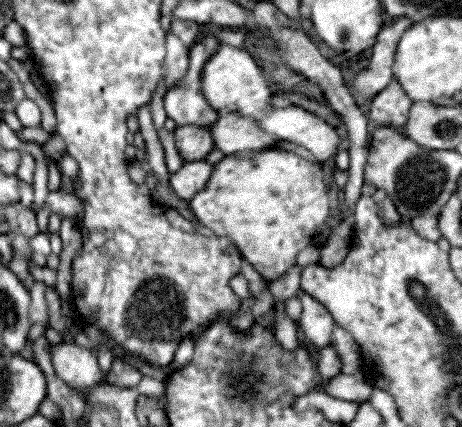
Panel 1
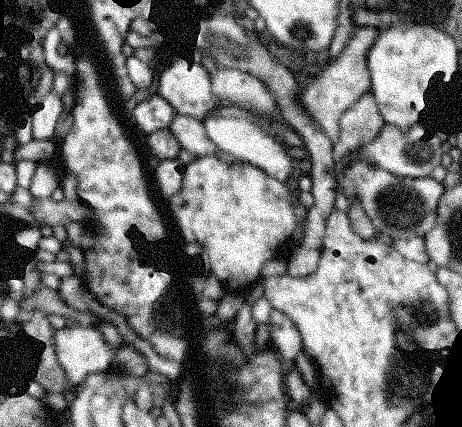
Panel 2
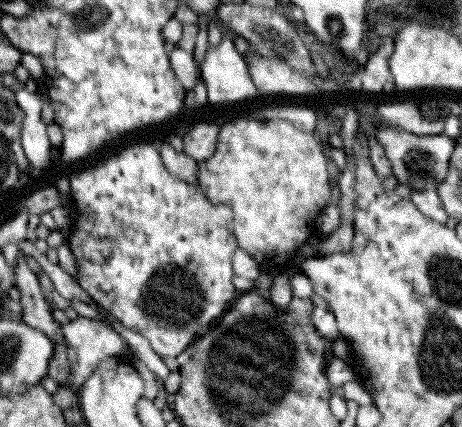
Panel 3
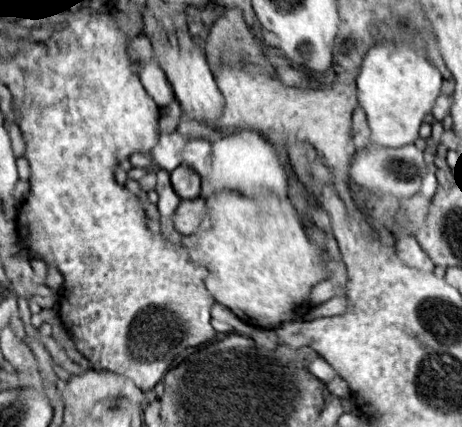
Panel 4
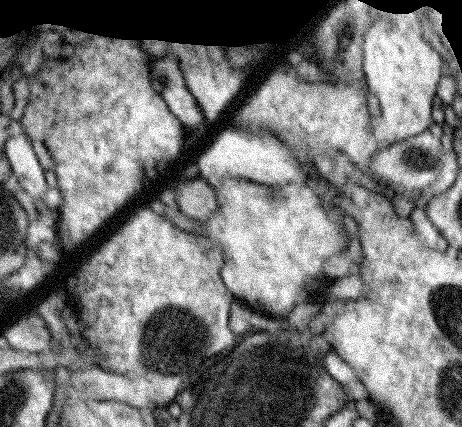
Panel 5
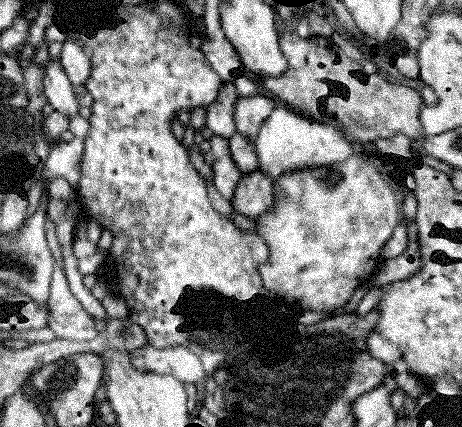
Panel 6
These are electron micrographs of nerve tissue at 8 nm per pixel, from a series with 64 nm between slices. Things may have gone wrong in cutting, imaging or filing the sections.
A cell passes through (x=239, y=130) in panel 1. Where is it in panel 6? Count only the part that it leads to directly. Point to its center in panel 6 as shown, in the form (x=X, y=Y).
(x=251, y=113)

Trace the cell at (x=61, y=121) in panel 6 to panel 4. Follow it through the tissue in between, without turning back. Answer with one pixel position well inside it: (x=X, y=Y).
(x=3, y=230)

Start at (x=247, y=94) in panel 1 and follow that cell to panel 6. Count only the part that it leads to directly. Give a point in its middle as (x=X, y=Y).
(x=251, y=24)

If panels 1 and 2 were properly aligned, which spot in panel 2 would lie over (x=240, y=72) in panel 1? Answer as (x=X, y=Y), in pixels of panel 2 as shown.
(x=195, y=85)

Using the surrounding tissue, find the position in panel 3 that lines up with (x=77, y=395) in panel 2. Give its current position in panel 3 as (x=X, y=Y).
(x=90, y=388)

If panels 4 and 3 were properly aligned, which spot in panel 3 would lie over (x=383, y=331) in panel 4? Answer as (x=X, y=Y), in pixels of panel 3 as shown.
(x=391, y=290)

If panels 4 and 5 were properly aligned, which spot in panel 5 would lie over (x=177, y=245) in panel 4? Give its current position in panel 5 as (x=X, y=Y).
(x=187, y=231)

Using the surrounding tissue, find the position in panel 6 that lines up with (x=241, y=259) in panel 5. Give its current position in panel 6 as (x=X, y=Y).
(x=286, y=258)

